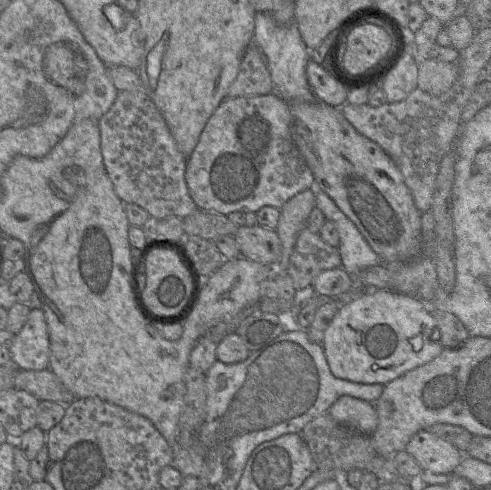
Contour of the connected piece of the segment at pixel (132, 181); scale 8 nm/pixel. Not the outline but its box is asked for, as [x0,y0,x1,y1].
[98,91,198,218]

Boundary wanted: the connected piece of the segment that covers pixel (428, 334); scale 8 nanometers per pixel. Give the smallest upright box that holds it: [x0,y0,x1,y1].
[321,287,444,385]

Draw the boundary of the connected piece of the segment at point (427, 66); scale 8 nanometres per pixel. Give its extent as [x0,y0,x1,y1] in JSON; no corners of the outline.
[418,58,458,96]

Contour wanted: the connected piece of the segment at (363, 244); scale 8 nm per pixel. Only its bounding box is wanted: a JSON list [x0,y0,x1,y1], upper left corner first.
[310,182,383,279]

